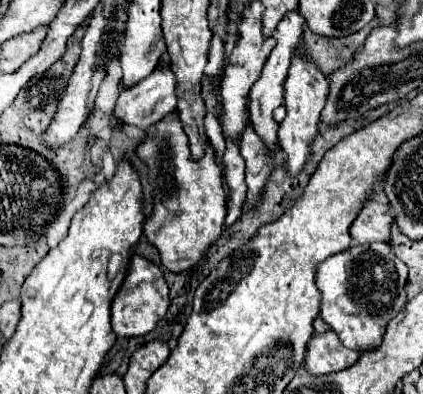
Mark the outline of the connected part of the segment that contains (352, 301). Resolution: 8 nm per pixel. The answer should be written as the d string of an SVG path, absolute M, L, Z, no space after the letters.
M382 242L358 244L328 256L316 266L316 284L322 292L320 316L346 348L358 352L374 350L384 338L386 324L406 306L406 278L406 266Z

